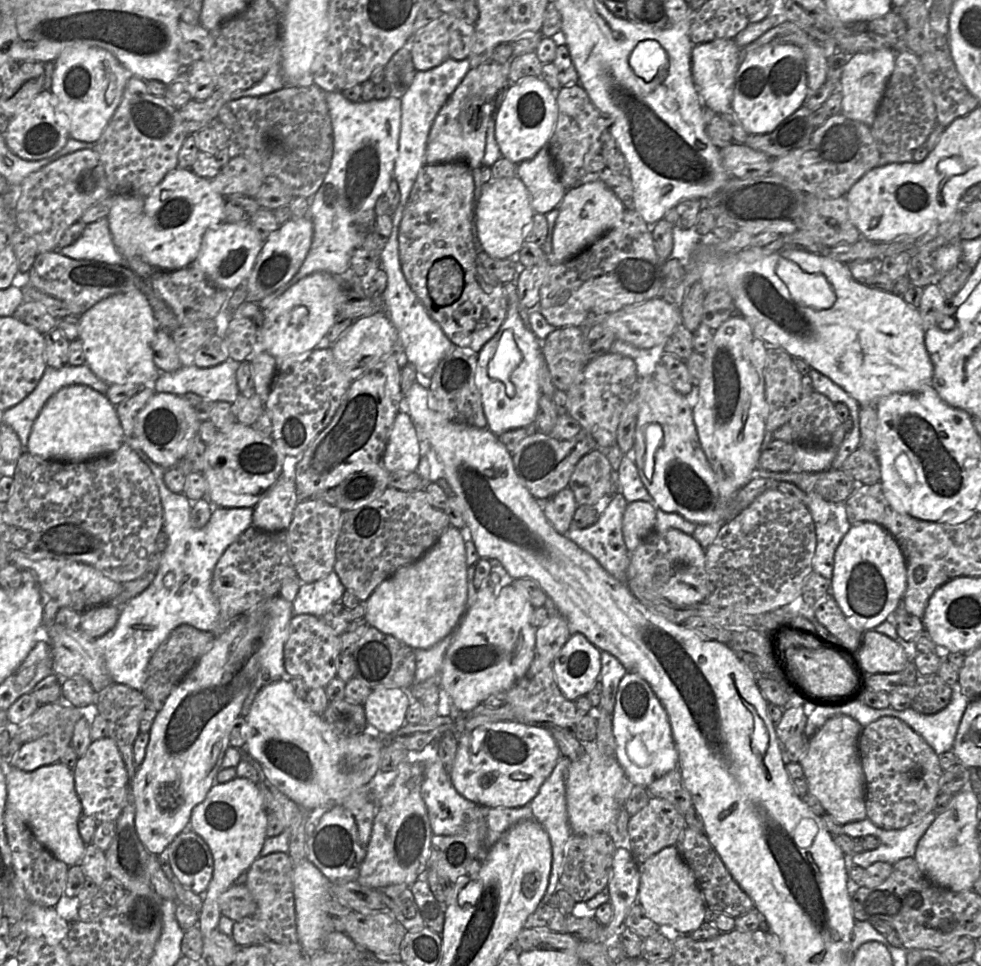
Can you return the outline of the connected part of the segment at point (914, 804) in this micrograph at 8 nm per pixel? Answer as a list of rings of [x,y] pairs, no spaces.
[[[883,716],[865,726],[858,738],[858,753],[865,775],[867,818],[886,830],[902,829],[930,813],[943,773],[938,754],[910,726],[892,716]]]

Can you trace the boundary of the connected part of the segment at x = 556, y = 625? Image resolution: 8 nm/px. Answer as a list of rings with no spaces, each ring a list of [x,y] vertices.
[[[560,613],[550,616],[536,631],[535,655],[550,664],[571,636],[567,620]]]

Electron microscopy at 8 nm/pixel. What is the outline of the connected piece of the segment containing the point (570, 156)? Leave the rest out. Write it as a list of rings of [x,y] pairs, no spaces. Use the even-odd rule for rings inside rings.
[[[581,85],[561,87],[557,92],[558,116],[548,142],[549,153],[558,178],[566,192],[579,185],[585,176],[584,159],[589,152],[602,153],[600,137],[610,127],[610,119],[599,112]]]

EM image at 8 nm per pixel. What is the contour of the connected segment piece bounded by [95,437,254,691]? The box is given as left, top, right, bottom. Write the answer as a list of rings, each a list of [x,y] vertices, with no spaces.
[[[135,437],[125,438],[125,443],[149,467],[154,476],[163,507],[162,530],[167,535],[168,543],[153,582],[121,607],[115,627],[95,639],[95,645],[105,660],[113,683],[143,691],[149,661],[173,630],[181,625],[190,625],[217,637],[232,623],[220,619],[219,605],[211,590],[212,576],[225,550],[252,526],[254,508],[218,507],[212,511],[210,520],[204,527],[194,528],[190,518],[192,501],[184,493],[173,493],[167,488],[164,482],[165,469],[146,455]]]

